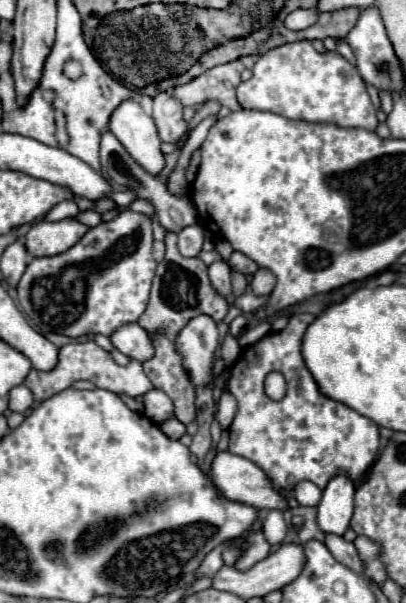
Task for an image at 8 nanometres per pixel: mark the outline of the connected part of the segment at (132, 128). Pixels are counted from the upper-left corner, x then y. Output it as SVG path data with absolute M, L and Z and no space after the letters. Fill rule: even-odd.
M132 100L120 104L112 114L108 128L148 174L154 178L160 176L166 166L166 158L160 150L162 140L158 138L154 120L140 108L140 104Z

